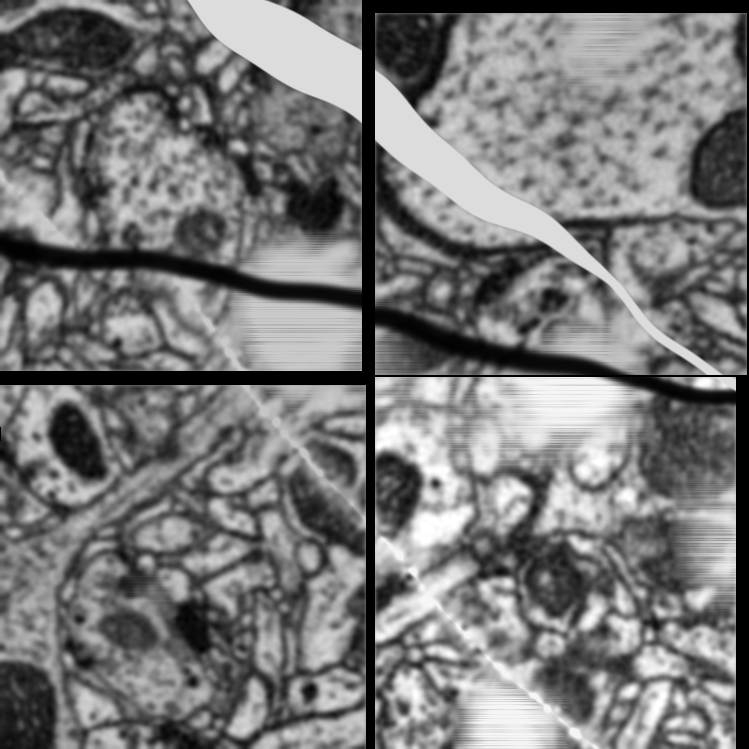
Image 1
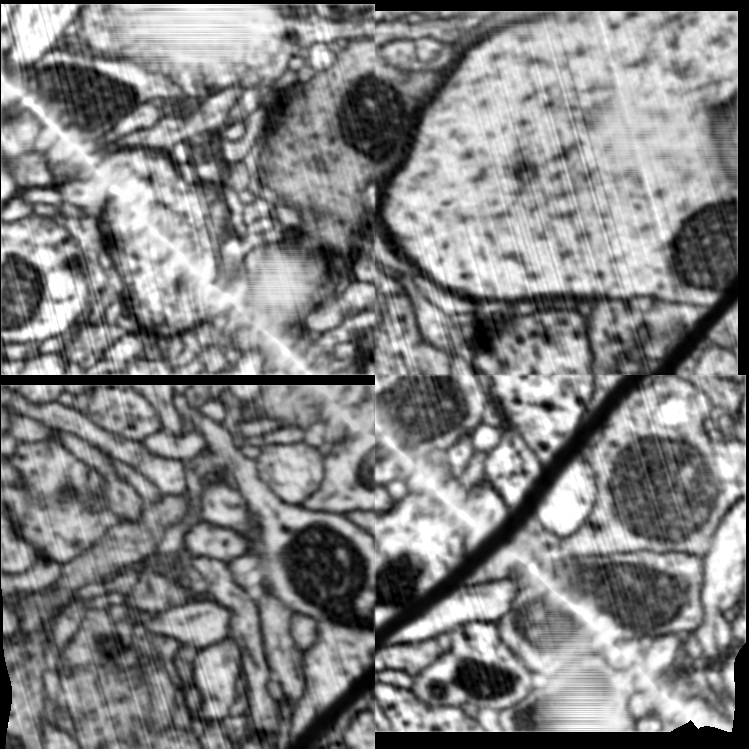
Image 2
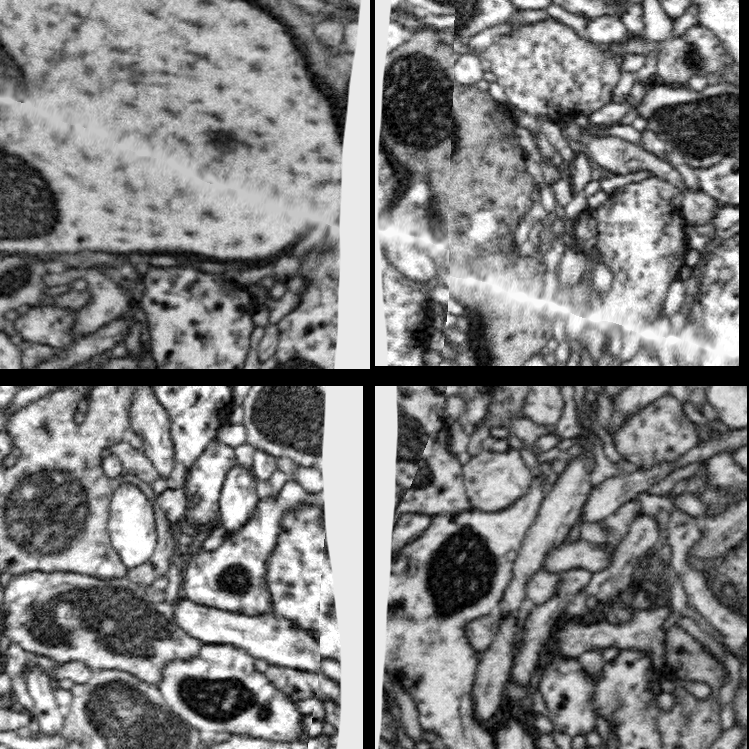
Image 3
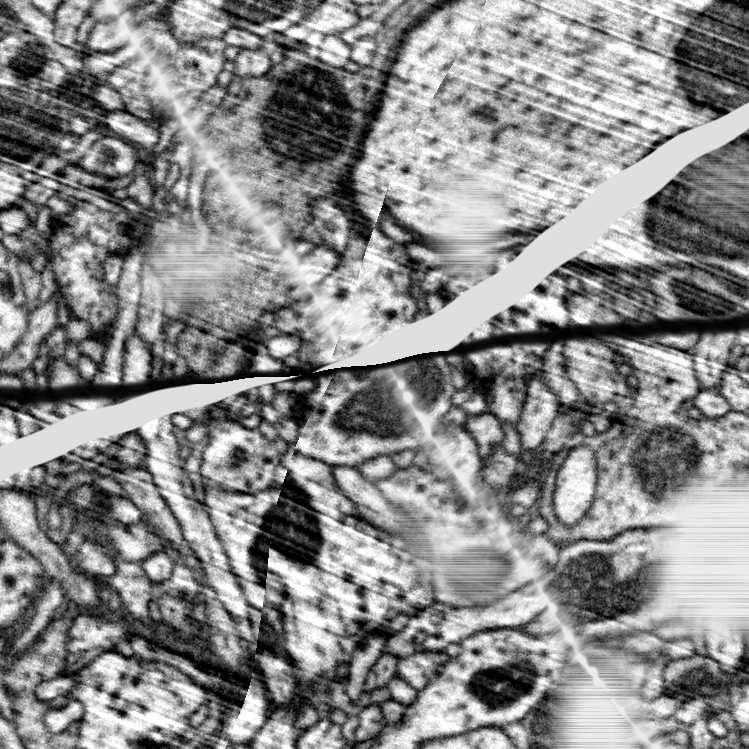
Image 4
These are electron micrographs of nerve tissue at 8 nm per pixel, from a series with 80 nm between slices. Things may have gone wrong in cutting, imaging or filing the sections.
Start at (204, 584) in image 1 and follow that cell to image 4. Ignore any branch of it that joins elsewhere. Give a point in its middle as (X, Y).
(128, 704)

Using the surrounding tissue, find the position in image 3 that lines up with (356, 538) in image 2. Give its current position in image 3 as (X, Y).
(433, 537)

